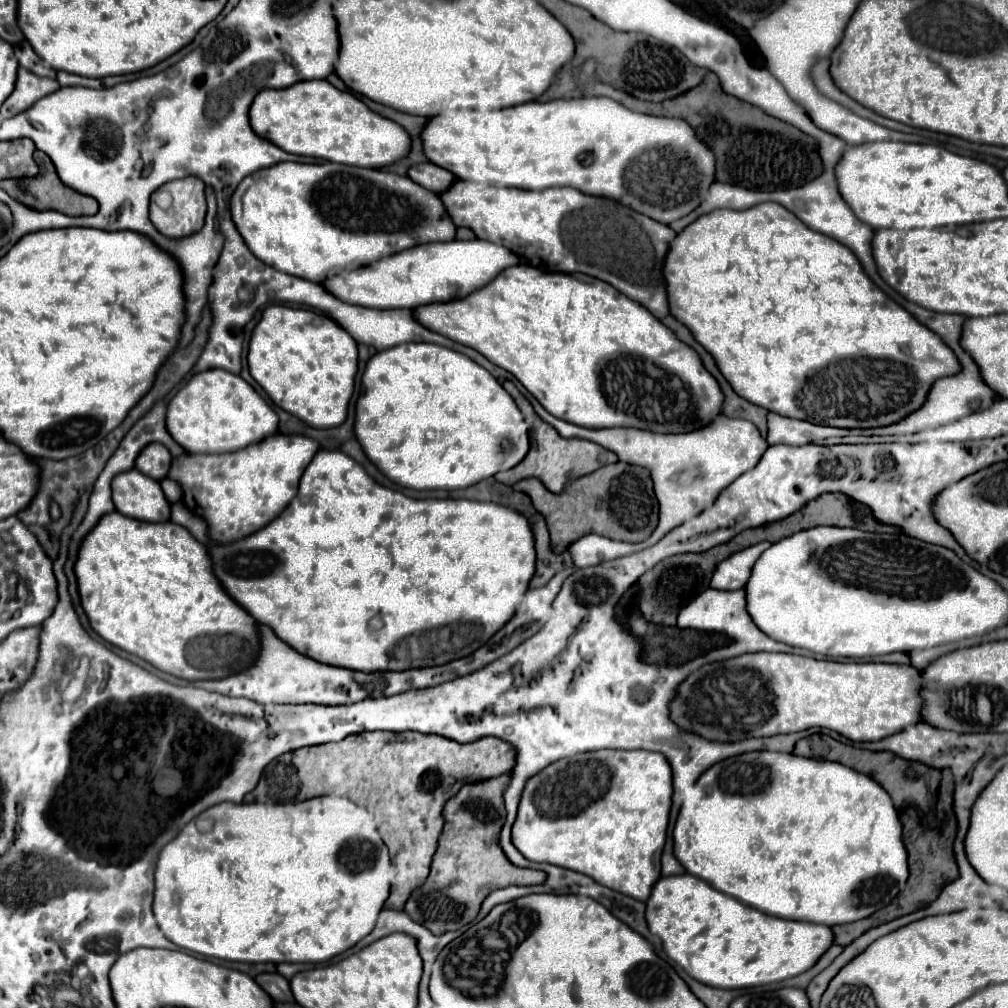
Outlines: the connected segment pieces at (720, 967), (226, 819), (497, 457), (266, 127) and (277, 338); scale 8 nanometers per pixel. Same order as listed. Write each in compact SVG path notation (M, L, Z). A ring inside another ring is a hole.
M692 875L660 877L654 883L652 895L646 901L646 923L652 935L658 935L662 939L664 953L672 961L676 961L692 979L720 989L756 987L796 977L810 969L834 941L834 935L826 925L786 921L760 913L758 909L748 907L730 895L718 893L708 883Z
M324 795L298 803L282 803L282 805L268 805L268 803L238 805L238 803L224 801L202 811L198 817L188 821L184 829L178 833L178 837L172 839L160 851L154 871L154 885L156 885L154 917L162 933L174 945L200 955L228 959L228 961L246 961L246 963L320 963L348 951L374 929L378 913L390 895L390 871L392 865L388 857L388 847L378 835L372 815L366 809L352 803L348 797Z
M402 343L402 345L390 347L386 351L376 353L374 357L370 357L370 361L366 363L364 375L362 375L362 391L356 401L354 435L356 435L358 443L362 445L362 451L366 453L366 457L390 481L394 481L402 487L408 487L408 489L418 489L418 491L422 491L422 489L464 489L464 487L476 485L478 481L488 479L488 477L496 475L498 471L516 467L528 453L528 425L526 425L520 409L516 407L514 399L504 391L504 387L484 367L480 367L466 355L456 353L452 349L444 349L440 345L432 345L432 343Z
M300 81L286 89L262 89L254 97L248 117L252 131L282 151L342 165L384 167L410 149L410 137L398 123L372 113L360 99L338 91L328 81Z
M268 305L262 313L262 319L252 331L252 339L248 345L248 369L256 383L280 409L292 413L310 427L328 429L338 427L346 419L348 401L354 391L354 375L358 371L358 349L356 341L326 315L308 309Z

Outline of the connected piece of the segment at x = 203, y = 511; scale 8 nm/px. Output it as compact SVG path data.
M274 433L268 439L262 439L260 443L248 445L242 451L232 451L228 455L182 453L180 457L172 459L168 477L180 483L184 505L208 523L210 537L216 543L228 543L230 539L236 541L264 527L266 523L270 523L270 519L274 519L274 515L278 515L290 503L290 499L296 495L296 487L300 483L300 475L304 473L304 467L308 467L308 463L312 461L318 449L320 443L314 441L312 437Z

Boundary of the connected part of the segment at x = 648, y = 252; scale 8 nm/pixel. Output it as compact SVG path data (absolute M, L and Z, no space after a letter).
M456 179L440 193L440 201L456 227L470 227L478 239L508 247L518 257L526 257L532 267L596 277L646 307L656 319L668 315L662 265L668 241L676 237L668 225L614 199L586 195L574 187L526 191Z

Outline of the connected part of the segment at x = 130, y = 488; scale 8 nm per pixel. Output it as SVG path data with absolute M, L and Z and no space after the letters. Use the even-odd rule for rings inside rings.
M136 469L114 475L112 501L118 513L132 519L152 523L170 519L170 505L160 489L160 483Z

